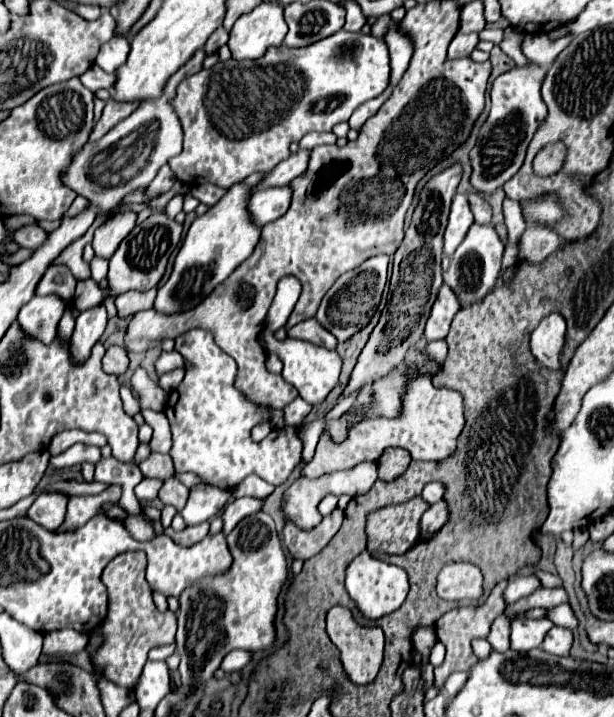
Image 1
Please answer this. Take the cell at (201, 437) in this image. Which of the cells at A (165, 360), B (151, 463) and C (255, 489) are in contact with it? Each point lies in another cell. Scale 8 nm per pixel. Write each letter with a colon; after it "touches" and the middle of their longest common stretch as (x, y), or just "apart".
A: touches (180, 354)
B: touches (173, 462)
C: touches (259, 478)

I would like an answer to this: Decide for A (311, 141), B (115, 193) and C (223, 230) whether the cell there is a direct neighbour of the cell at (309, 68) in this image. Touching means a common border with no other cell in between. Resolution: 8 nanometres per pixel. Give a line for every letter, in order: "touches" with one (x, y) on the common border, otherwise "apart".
A: touches (315, 131)
B: touches (177, 115)
C: touches (234, 184)

